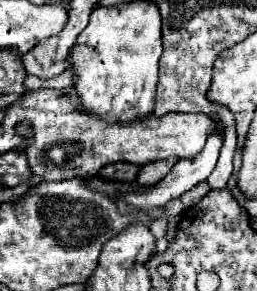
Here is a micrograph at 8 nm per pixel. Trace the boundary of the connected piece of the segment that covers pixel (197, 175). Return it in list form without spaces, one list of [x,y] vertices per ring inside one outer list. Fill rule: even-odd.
[[[211,133],[205,141],[203,151],[197,157],[181,159],[165,179],[161,179],[159,183],[151,187],[145,187],[141,193],[127,193],[123,201],[135,207],[141,207],[145,211],[151,211],[151,209],[163,207],[175,197],[181,197],[185,191],[193,189],[197,183],[207,181],[207,177],[217,165],[221,145],[223,145],[221,133]]]

